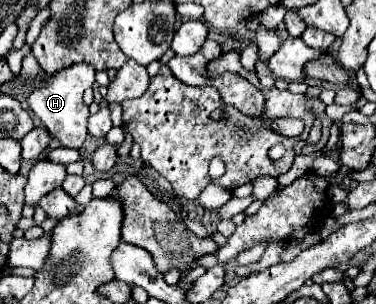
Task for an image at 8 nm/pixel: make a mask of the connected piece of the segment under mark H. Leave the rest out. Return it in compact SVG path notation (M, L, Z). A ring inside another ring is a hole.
M77 62L59 72L47 74L41 70L41 82L27 92L27 104L31 112L45 124L49 134L61 142L65 148L81 148L87 136L89 108L83 102L83 92L95 82L95 70L87 62Z

